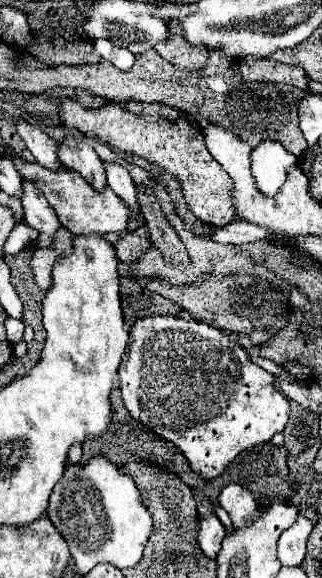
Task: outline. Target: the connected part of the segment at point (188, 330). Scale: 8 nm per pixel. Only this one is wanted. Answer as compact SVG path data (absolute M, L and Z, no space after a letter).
M148 316L148 318L136 320L134 326L130 328L130 340L128 340L128 348L126 348L126 354L122 358L122 364L118 368L118 376L120 376L122 400L124 400L124 406L130 412L130 416L140 420L144 426L154 430L158 436L174 442L182 450L182 454L186 456L190 466L194 466L194 472L198 472L200 476L204 476L208 480L216 478L220 472L224 472L226 464L230 464L242 450L268 442L276 432L282 432L286 428L286 424L288 424L290 402L280 390L276 390L274 376L268 374L266 370L262 370L260 366L256 366L250 360L250 356L246 354L246 350L240 344L236 344L236 340L230 334L222 332L216 326L208 326L204 322L196 322L196 320L188 320L188 318L180 318L180 316Z

